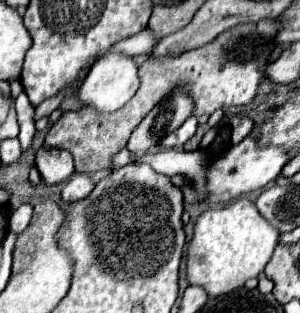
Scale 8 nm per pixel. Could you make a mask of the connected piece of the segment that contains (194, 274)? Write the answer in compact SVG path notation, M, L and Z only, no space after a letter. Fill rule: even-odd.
M239 199L221 209L209 209L195 221L193 241L187 255L187 279L191 285L201 285L211 297L231 293L245 285L247 279L259 277L269 263L279 231L263 219L259 209L249 199Z

